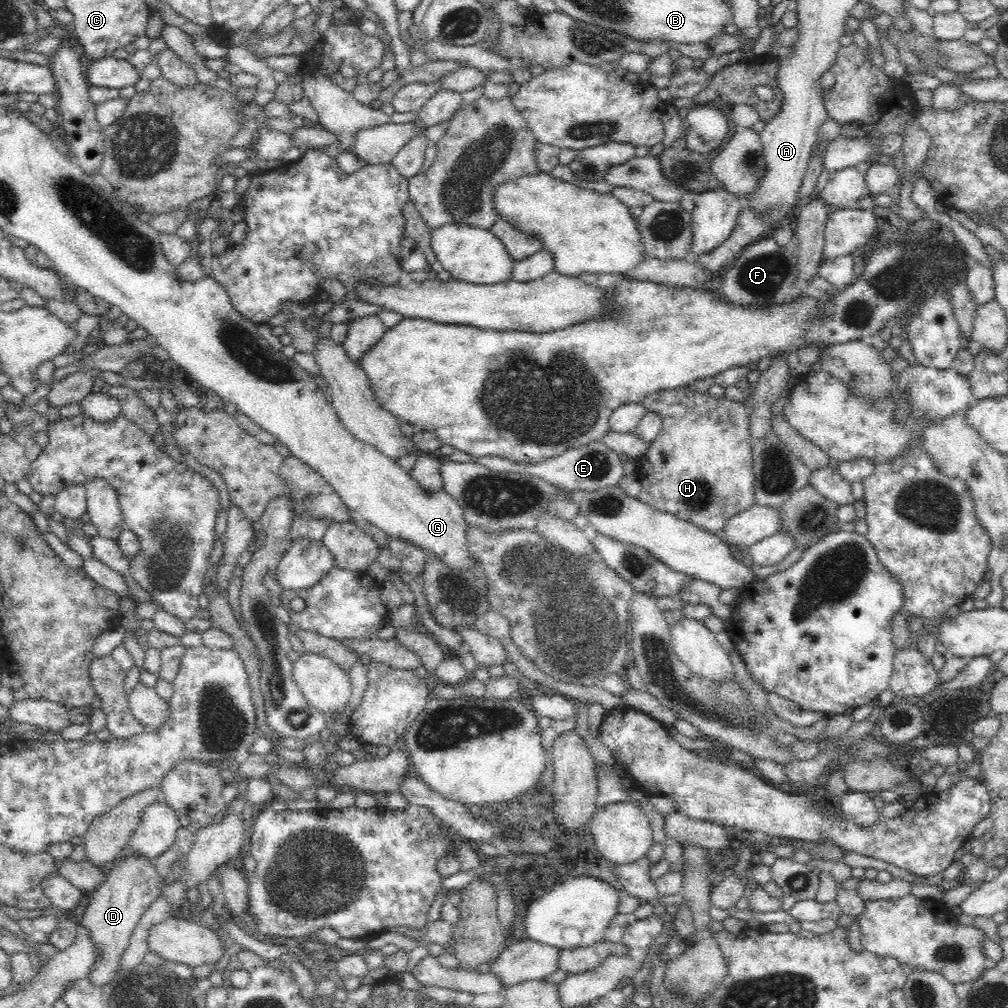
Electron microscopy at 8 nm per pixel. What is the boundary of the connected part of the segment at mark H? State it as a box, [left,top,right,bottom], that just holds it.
[637,386,755,534]

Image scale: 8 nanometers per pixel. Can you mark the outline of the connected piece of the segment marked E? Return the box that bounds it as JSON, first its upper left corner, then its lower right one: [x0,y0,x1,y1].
[472,439,624,492]

